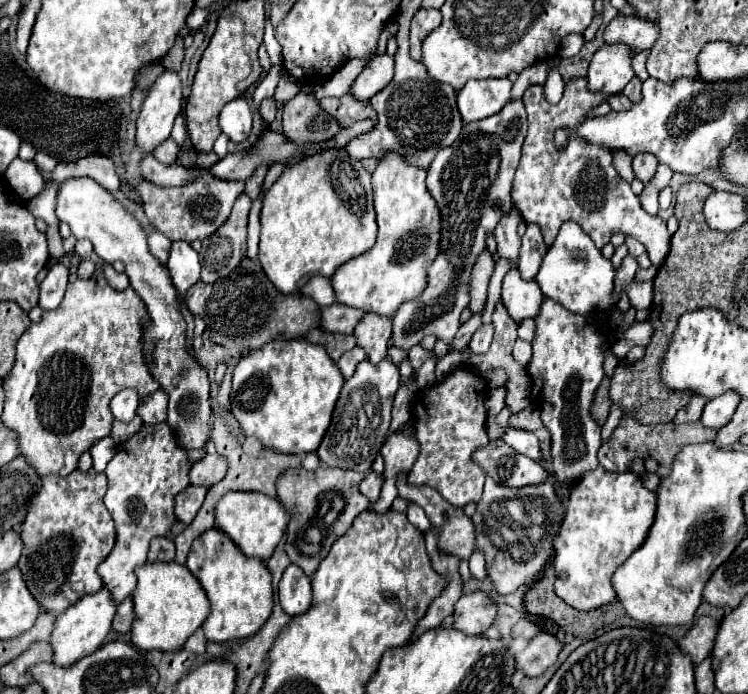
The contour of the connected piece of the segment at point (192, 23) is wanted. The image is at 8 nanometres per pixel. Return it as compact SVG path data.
M193 9L193 11L189 13L189 17L187 17L185 27L187 27L189 31L197 31L197 29L205 23L205 19L207 19L207 11L205 11L205 9Z

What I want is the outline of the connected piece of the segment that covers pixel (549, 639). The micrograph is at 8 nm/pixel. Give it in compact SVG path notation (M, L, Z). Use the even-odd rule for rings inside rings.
M539 633L523 651L515 653L515 669L523 671L527 677L539 677L549 665L557 661L561 647L563 643L559 643L553 635Z

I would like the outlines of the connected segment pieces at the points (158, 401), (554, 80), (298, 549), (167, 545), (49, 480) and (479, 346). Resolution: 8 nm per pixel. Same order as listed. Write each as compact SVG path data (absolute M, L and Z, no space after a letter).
M157 389L151 397L147 397L139 407L137 415L145 425L157 425L167 419L167 393Z
M555 63L555 67L549 71L549 77L547 77L547 83L543 85L543 93L547 97L549 103L557 103L561 99L561 93L563 93L563 79L561 79L561 73L559 73L559 63Z
M319 467L315 471L287 469L277 483L279 501L293 513L287 525L287 543L285 551L291 563L299 565L307 577L311 577L319 563L327 557L331 545L353 525L355 517L367 509L367 497L359 493L361 473Z
M157 537L149 545L149 561L173 561L175 559L175 543L171 537Z
M89 469L85 479L87 481L71 483L67 477L59 475L43 477L43 485L29 503L21 527L23 553L17 567L35 601L55 615L63 613L83 595L103 587L101 577L97 577L97 567L107 559L115 545L113 517L103 505L107 477L105 473Z
M481 325L475 331L469 347L471 347L473 353L487 353L489 347L491 347L491 341L493 341L493 327L491 325Z

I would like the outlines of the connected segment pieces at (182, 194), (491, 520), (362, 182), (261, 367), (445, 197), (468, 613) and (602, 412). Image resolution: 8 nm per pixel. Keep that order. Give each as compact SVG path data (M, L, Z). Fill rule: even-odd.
M199 177L187 187L169 187L169 189L159 189L157 185L151 185L151 181L141 179L137 183L137 193L143 199L145 213L155 229L161 233L167 233L171 241L195 241L195 239L205 239L213 235L229 217L233 203L237 197L245 191L245 183L233 183L233 181L219 181L215 177Z
M491 477L485 481L483 497L473 513L475 547L485 555L487 577L499 595L531 585L551 555L551 545L559 533L563 507L555 501L555 487L547 483L511 489L497 485Z
M323 151L283 171L263 199L259 261L281 293L295 293L311 275L331 277L339 265L375 243L371 173L343 151Z
M305 339L295 341L271 341L259 349L249 351L237 363L233 371L233 387L231 387L231 411L239 423L241 435L255 435L267 449L279 453L309 453L319 447L327 425L331 423L331 413L339 391L345 379L339 367L329 359L327 351L319 345L313 345Z
M509 101L503 107L503 111L497 113L495 117L487 117L483 121L463 125L463 133L459 135L459 141L455 141L455 145L447 149L441 149L433 159L427 171L427 189L437 201L437 207L441 213L439 255L427 269L429 279L427 279L425 291L415 301L407 301L395 311L391 345L401 347L403 351L409 351L413 345L419 345L419 341L427 335L435 335L451 343L453 335L461 325L459 321L461 311L469 307L469 283L471 283L473 265L477 257L483 251L487 251L487 235L493 233L501 217L513 209L511 183L521 159L521 145L525 141L525 135L527 135L527 113L523 109L523 101Z
M475 591L471 595L463 595L455 603L453 627L457 631L463 631L465 635L483 635L491 627L495 615L497 615L495 603L485 593Z
M605 377L601 381L601 387L597 389L595 393L595 405L591 409L591 415L595 417L595 421L599 425L603 425L607 421L607 415L609 415L609 409L611 409L611 399L609 399L609 383L611 383L611 377Z

